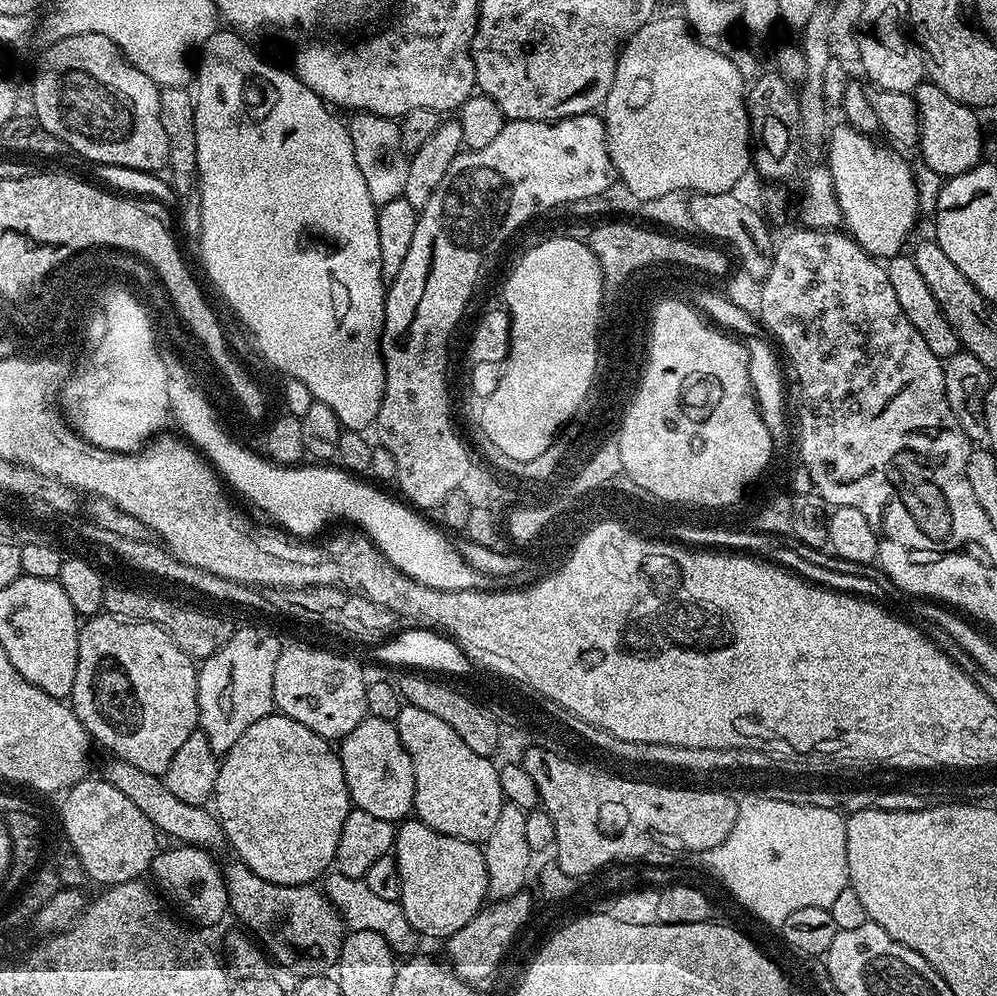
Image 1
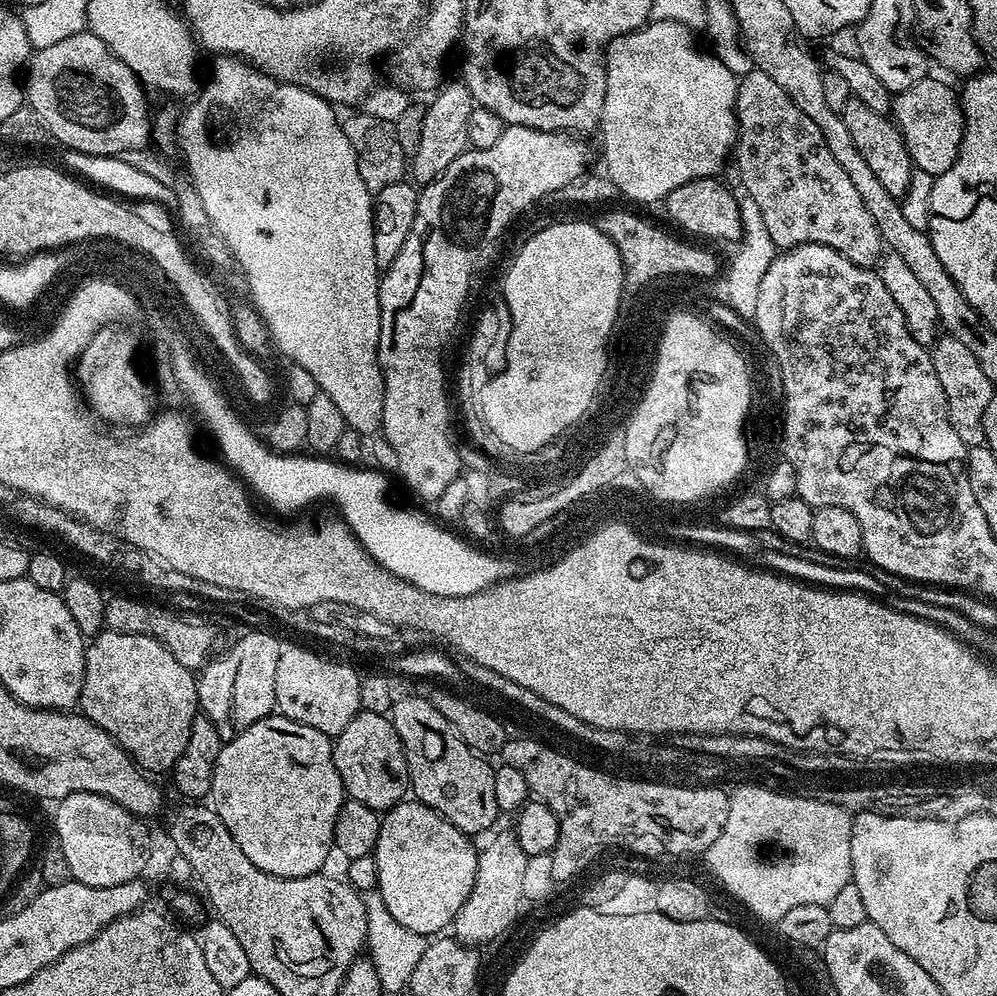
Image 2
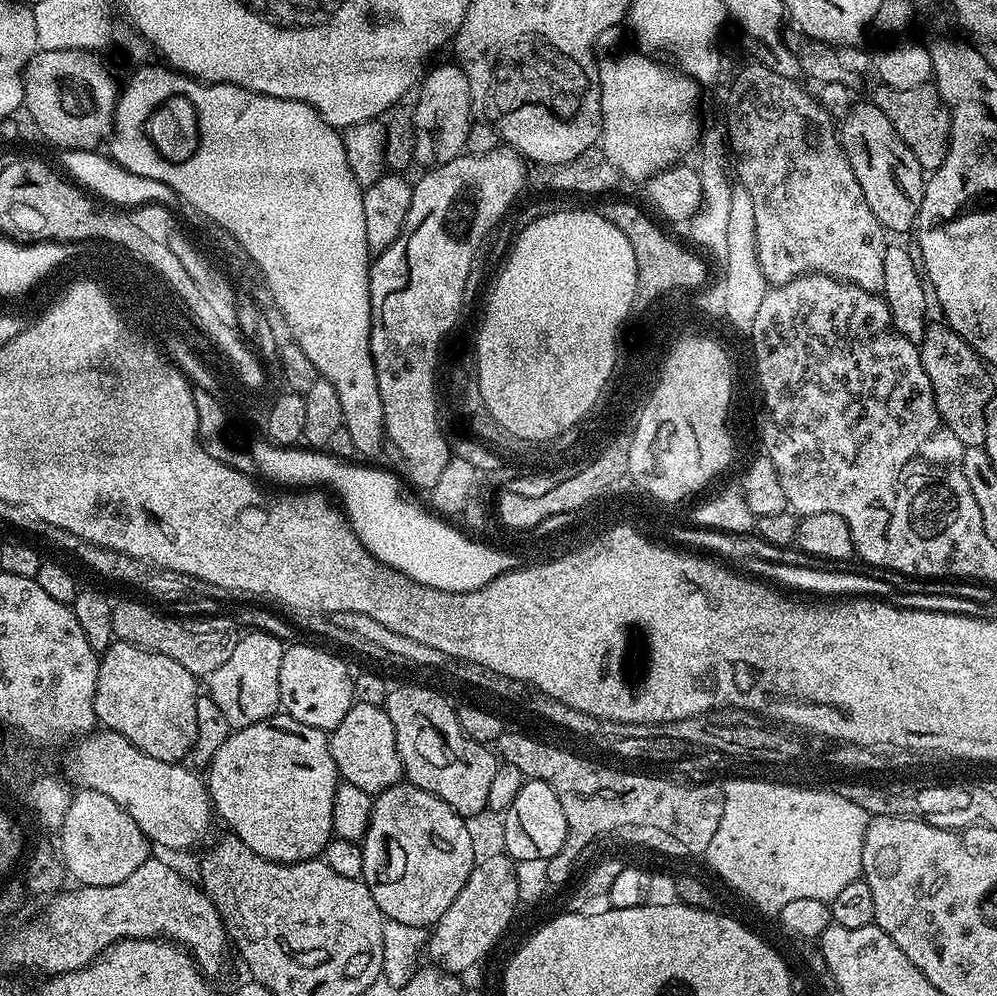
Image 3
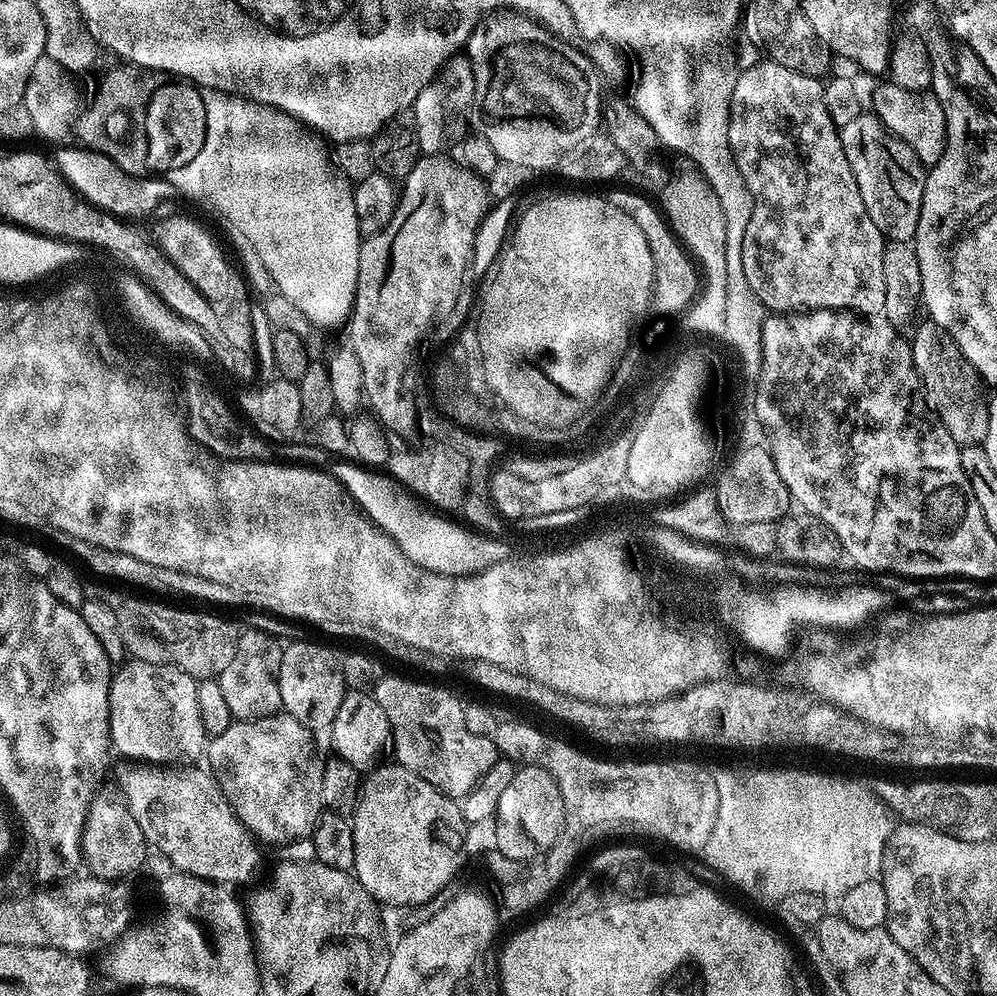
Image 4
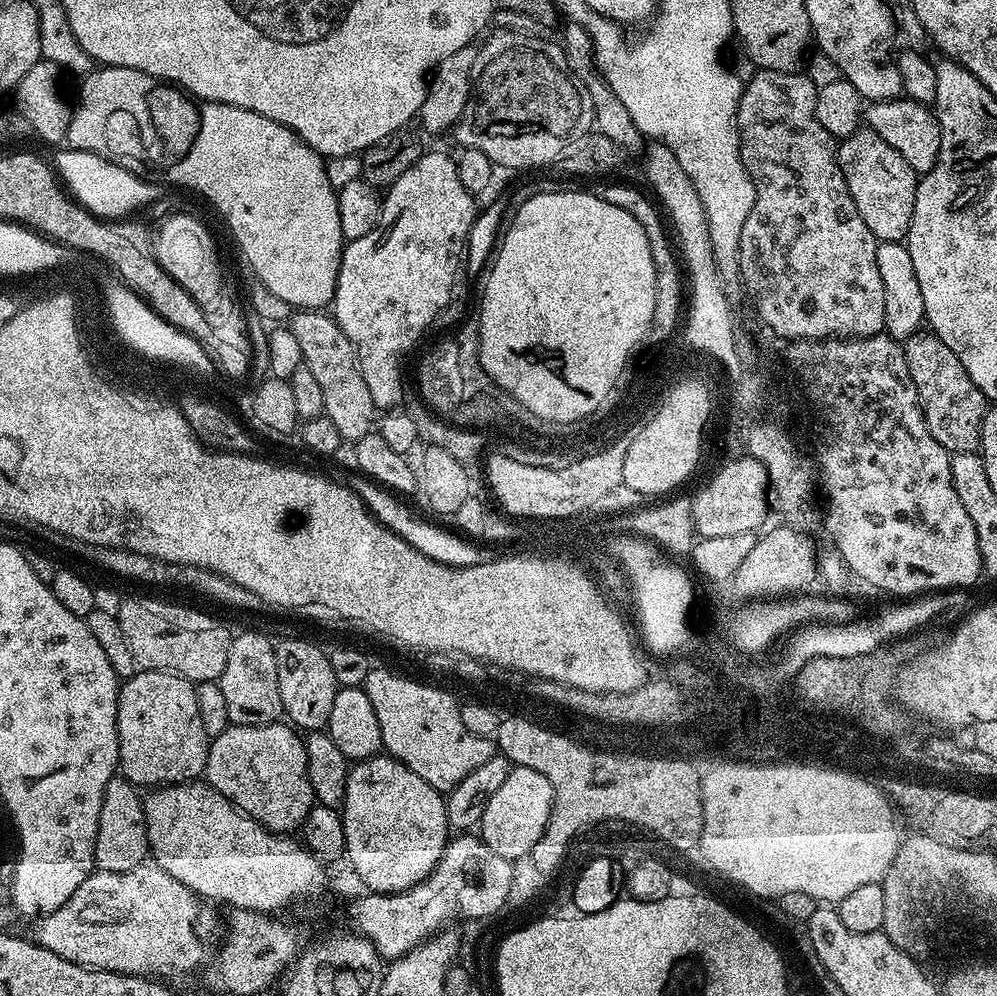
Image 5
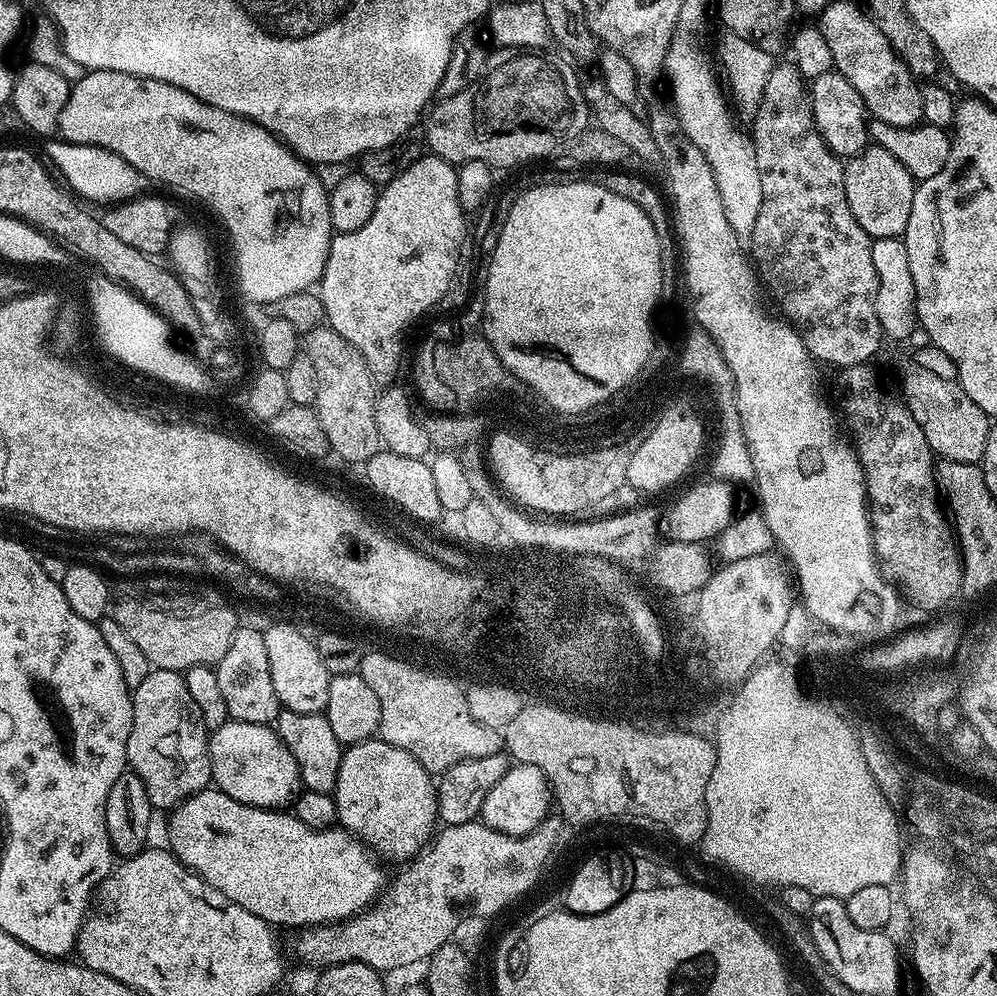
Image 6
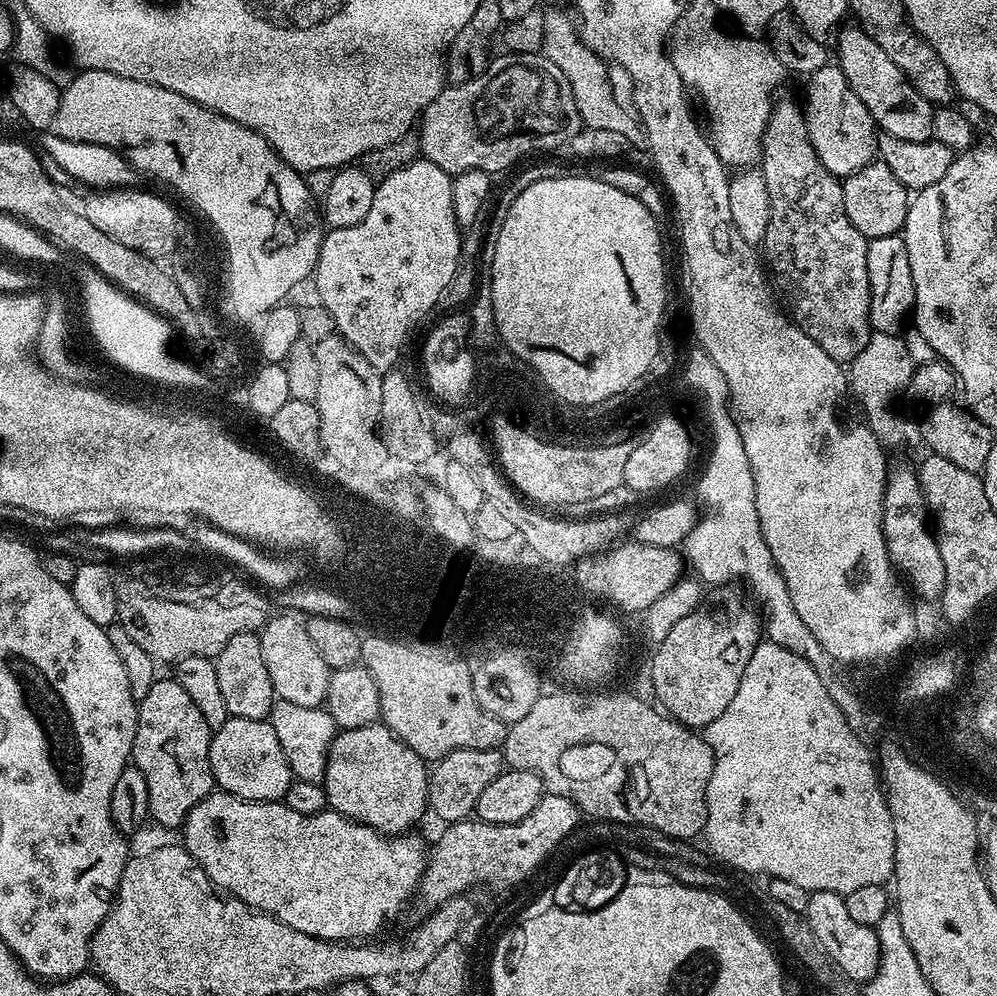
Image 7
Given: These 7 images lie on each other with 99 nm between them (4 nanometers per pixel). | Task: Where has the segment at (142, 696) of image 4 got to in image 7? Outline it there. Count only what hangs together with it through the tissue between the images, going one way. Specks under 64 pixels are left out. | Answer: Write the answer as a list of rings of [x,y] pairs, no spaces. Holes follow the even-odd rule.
[[[157,678],[154,686],[150,686],[150,690],[146,690],[146,698],[138,701],[136,710],[136,733],[134,734],[134,746],[132,747],[131,763],[138,770],[142,770],[142,774],[146,778],[146,786],[148,787],[148,815],[153,821],[157,820],[164,828],[179,829],[183,825],[184,819],[190,814],[190,810],[194,810],[194,806],[198,806],[198,802],[202,802],[207,796],[214,791],[214,781],[212,778],[212,767],[208,759],[210,758],[210,742],[212,741],[213,729],[206,726],[206,718],[202,718],[202,710],[198,710],[198,706],[194,706],[194,702],[190,698],[190,694],[186,694],[186,690],[182,690],[182,686],[175,678]]]

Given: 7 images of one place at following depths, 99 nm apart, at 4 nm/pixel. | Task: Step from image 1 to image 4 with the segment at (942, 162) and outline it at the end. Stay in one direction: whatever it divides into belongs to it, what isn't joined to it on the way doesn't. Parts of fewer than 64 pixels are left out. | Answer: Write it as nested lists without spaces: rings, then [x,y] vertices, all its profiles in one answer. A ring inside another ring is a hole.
[[[885,82],[873,90],[870,108],[895,136],[902,138],[902,142],[914,150],[920,164],[931,166],[938,162],[938,158],[942,158],[946,150],[946,114],[942,114],[942,102],[938,102],[931,90],[902,90],[902,86]]]

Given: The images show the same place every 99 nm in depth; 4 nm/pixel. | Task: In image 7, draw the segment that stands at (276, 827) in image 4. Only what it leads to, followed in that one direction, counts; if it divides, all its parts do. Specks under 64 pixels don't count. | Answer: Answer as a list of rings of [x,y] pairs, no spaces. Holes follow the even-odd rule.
[[[231,717],[221,728],[213,731],[208,761],[215,787],[239,800],[283,801],[294,779],[286,754],[282,754],[282,746],[278,746],[278,734],[274,734],[267,720]]]

